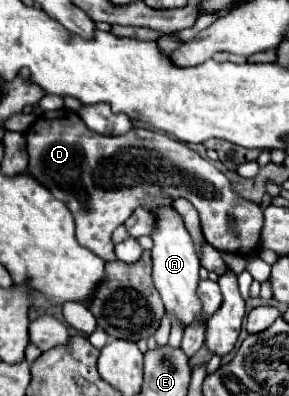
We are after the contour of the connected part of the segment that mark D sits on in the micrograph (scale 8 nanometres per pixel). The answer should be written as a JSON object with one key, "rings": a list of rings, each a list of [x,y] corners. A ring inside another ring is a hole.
{"rings":[[[58,109],[58,111],[46,111],[46,113],[42,113],[34,123],[32,123],[32,127],[26,131],[26,149],[28,149],[28,157],[30,157],[30,163],[28,163],[28,173],[34,177],[34,179],[38,179],[38,183],[44,183],[44,187],[48,187],[48,191],[56,197],[56,199],[62,199],[64,203],[66,203],[66,207],[72,211],[72,215],[74,215],[74,221],[76,221],[76,225],[78,225],[78,243],[80,245],[86,245],[88,249],[92,249],[96,255],[100,255],[102,259],[106,259],[106,261],[114,261],[116,259],[116,255],[114,255],[114,243],[112,243],[112,231],[118,227],[118,225],[122,225],[128,217],[130,217],[130,213],[134,213],[134,209],[136,207],[146,207],[146,209],[152,209],[154,207],[154,201],[156,201],[156,205],[170,205],[172,201],[176,201],[176,199],[180,199],[180,197],[184,197],[184,199],[188,199],[194,207],[196,207],[196,211],[200,213],[200,219],[202,219],[202,231],[204,231],[204,237],[206,237],[206,241],[214,247],[214,249],[218,249],[218,251],[226,251],[226,253],[236,253],[236,255],[242,255],[242,257],[246,257],[246,255],[250,255],[252,251],[256,251],[256,247],[258,247],[258,239],[260,239],[260,235],[262,235],[262,227],[264,227],[264,213],[262,213],[262,209],[260,209],[260,205],[258,203],[254,203],[254,201],[250,201],[250,199],[244,199],[244,197],[240,197],[240,195],[236,195],[236,191],[232,189],[232,185],[230,185],[230,181],[226,179],[226,175],[214,165],[214,163],[210,163],[210,161],[206,161],[206,159],[202,159],[196,151],[192,151],[186,143],[180,143],[180,141],[176,141],[176,139],[172,139],[172,137],[166,137],[164,133],[152,133],[150,135],[150,139],[136,139],[136,135],[134,133],[138,133],[136,129],[132,129],[130,133],[126,133],[126,135],[90,135],[90,137],[82,137],[80,133],[94,133],[94,131],[90,131],[88,127],[86,127],[86,123],[82,123],[82,119],[74,113],[74,111],[70,111],[70,109]]]}

